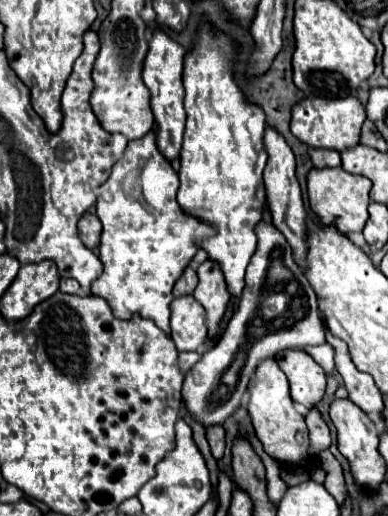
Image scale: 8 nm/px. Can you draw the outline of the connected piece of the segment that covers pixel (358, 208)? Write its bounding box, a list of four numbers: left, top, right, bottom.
[308,167,372,233]

